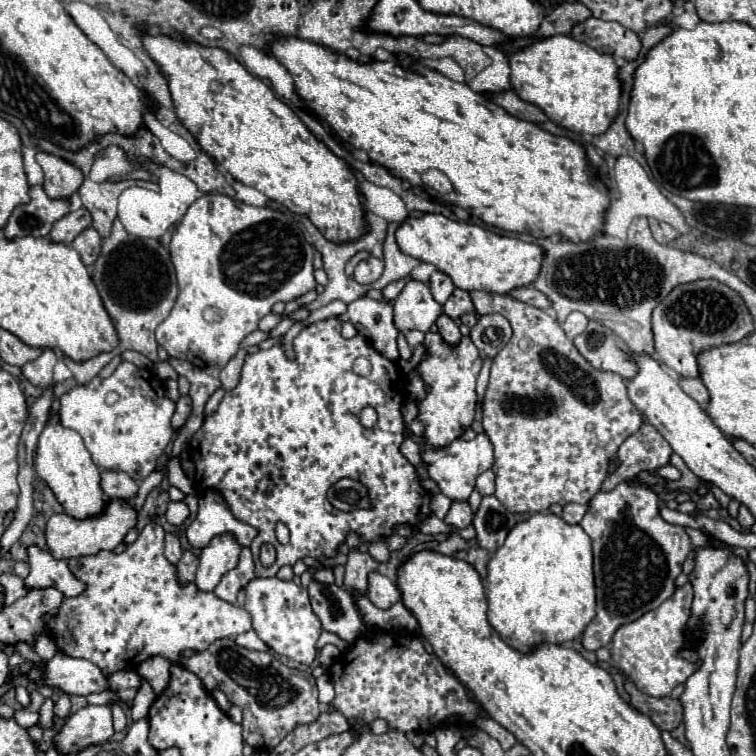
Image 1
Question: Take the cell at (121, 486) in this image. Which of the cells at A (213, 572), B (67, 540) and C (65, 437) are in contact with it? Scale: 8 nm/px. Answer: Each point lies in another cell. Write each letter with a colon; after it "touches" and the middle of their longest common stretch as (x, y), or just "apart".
A: apart
B: touches (119, 499)
C: touches (101, 487)

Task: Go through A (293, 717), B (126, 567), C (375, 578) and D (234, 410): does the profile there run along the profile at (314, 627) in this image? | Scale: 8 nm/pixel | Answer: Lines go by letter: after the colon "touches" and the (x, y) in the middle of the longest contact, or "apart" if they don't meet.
A: touches (275, 654)
B: touches (247, 613)
C: apart
D: touches (265, 577)

